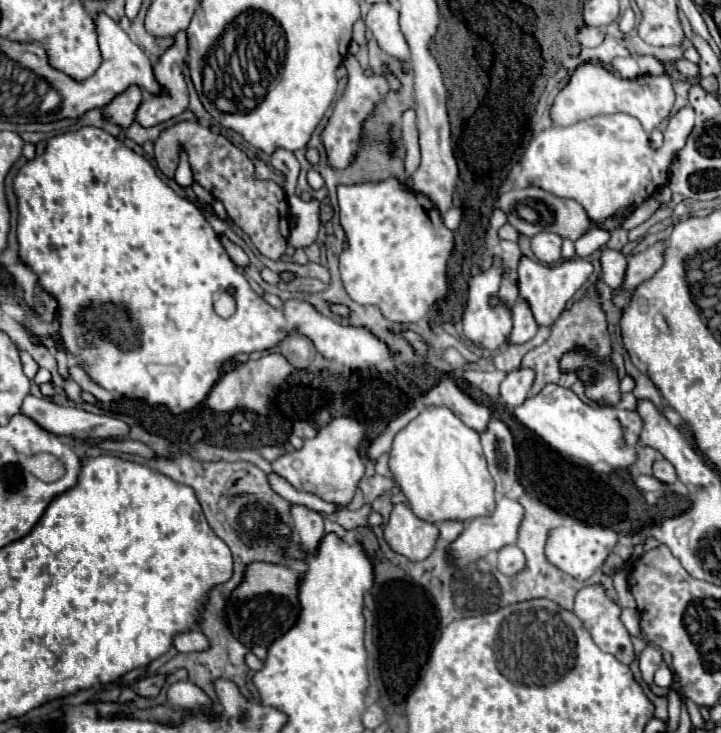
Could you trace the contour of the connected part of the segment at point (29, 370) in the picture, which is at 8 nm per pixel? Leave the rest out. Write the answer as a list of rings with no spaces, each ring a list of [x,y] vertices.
[[[21,353],[21,363],[23,363],[23,371],[25,371],[25,375],[29,377],[29,379],[33,379],[35,377],[35,373],[37,373],[37,363],[33,361],[33,357],[29,355],[29,353]]]

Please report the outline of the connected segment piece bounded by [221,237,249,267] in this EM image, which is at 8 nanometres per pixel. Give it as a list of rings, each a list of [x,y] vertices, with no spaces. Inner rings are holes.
[[[221,237],[221,243],[223,243],[227,255],[231,257],[231,261],[233,261],[235,265],[239,265],[239,267],[247,267],[247,265],[249,265],[249,257],[245,255],[245,251],[243,251],[239,245],[231,243],[231,241],[225,239],[225,237]]]

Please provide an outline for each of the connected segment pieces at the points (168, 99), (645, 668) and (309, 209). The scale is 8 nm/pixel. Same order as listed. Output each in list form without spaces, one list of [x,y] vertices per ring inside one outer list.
[[[177,33],[175,35],[175,45],[171,49],[167,49],[165,55],[159,59],[159,63],[153,67],[157,81],[163,85],[163,93],[161,95],[149,95],[139,105],[137,115],[135,115],[135,121],[141,127],[147,129],[147,127],[155,127],[159,123],[165,123],[165,121],[181,115],[189,107],[187,85],[185,85],[185,79],[183,79],[183,63],[185,63],[185,57],[187,57],[187,35],[185,33]]]
[[[645,647],[645,649],[641,651],[641,655],[639,655],[639,669],[641,669],[643,681],[649,685],[649,689],[651,689],[655,695],[667,697],[669,691],[663,689],[663,687],[659,687],[659,685],[655,685],[655,681],[653,681],[653,675],[655,675],[659,663],[661,663],[661,653],[659,653],[657,649]]]
[[[293,195],[287,199],[287,203],[291,213],[297,217],[297,225],[291,229],[289,243],[295,249],[309,247],[319,233],[319,201],[311,199],[309,203],[305,203]]]

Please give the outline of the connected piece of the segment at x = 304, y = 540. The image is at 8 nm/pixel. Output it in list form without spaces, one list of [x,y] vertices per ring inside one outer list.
[[[303,505],[291,507],[291,519],[295,523],[295,531],[301,537],[301,547],[307,553],[315,553],[319,549],[319,539],[323,539],[323,517],[317,511],[311,511]]]

